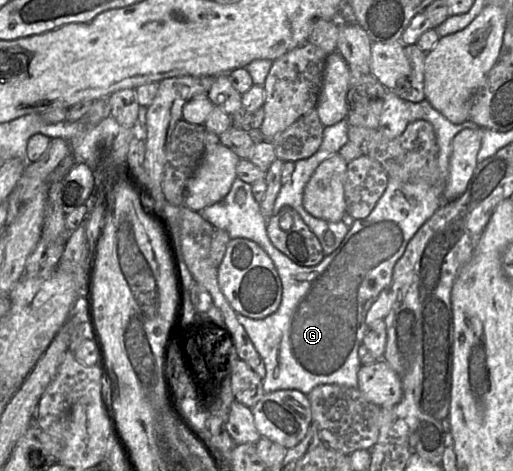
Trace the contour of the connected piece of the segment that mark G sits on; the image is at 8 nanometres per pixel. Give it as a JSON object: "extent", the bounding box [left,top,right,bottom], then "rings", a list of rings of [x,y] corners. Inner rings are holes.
{"extent":[200,99,478,395],"rings":[[[426,99],[421,102],[410,102],[406,101],[408,111],[409,111],[409,123],[416,121],[416,120],[425,120],[432,124],[437,144],[439,147],[438,152],[438,170],[436,172],[436,179],[435,181],[418,181],[418,182],[404,182],[396,178],[390,178],[388,179],[388,185],[373,208],[373,210],[370,212],[370,214],[361,219],[354,220],[354,223],[350,227],[348,233],[345,235],[344,239],[342,240],[341,244],[338,246],[338,248],[332,252],[330,255],[325,256],[324,259],[316,266],[311,267],[305,267],[300,266],[293,262],[290,258],[288,258],[285,254],[283,254],[281,251],[279,251],[270,241],[268,235],[267,235],[267,218],[262,213],[260,209],[260,204],[255,200],[253,193],[252,193],[252,186],[249,183],[244,182],[240,178],[236,178],[231,186],[230,191],[228,194],[219,202],[212,204],[211,206],[206,207],[200,212],[201,216],[208,222],[210,222],[216,230],[225,230],[230,235],[231,239],[233,238],[246,238],[249,240],[254,241],[257,243],[273,260],[274,265],[277,269],[277,272],[279,274],[279,277],[281,279],[282,284],[282,298],[281,303],[278,307],[278,309],[272,313],[271,315],[262,318],[262,319],[253,319],[249,318],[247,316],[244,316],[242,314],[237,313],[237,320],[238,322],[243,326],[246,333],[248,334],[250,340],[252,341],[256,351],[260,355],[261,359],[264,362],[266,375],[263,378],[262,386],[265,393],[271,393],[276,390],[287,390],[287,389],[296,389],[302,392],[303,394],[307,395],[314,387],[318,385],[323,384],[336,384],[348,388],[357,388],[358,386],[358,371],[360,367],[362,366],[359,357],[358,357],[358,349],[362,344],[362,340],[365,334],[365,331],[367,329],[367,324],[365,322],[365,318],[367,315],[367,312],[369,311],[372,304],[377,299],[380,292],[384,289],[389,288],[391,281],[392,281],[392,273],[395,263],[398,261],[398,259],[403,255],[403,253],[406,250],[406,247],[410,241],[410,239],[414,236],[414,234],[418,231],[418,229],[440,208],[440,206],[444,203],[442,199],[442,192],[445,187],[445,182],[448,177],[449,173],[449,161],[450,156],[452,152],[452,141],[454,137],[462,130],[469,129],[469,128],[478,128],[474,122],[471,120],[467,120],[462,124],[454,124],[450,122],[448,119],[446,119],[439,111],[437,111]],[[243,189],[245,190],[246,197],[245,201],[243,203],[238,203],[236,201],[236,193],[238,190]]]}

